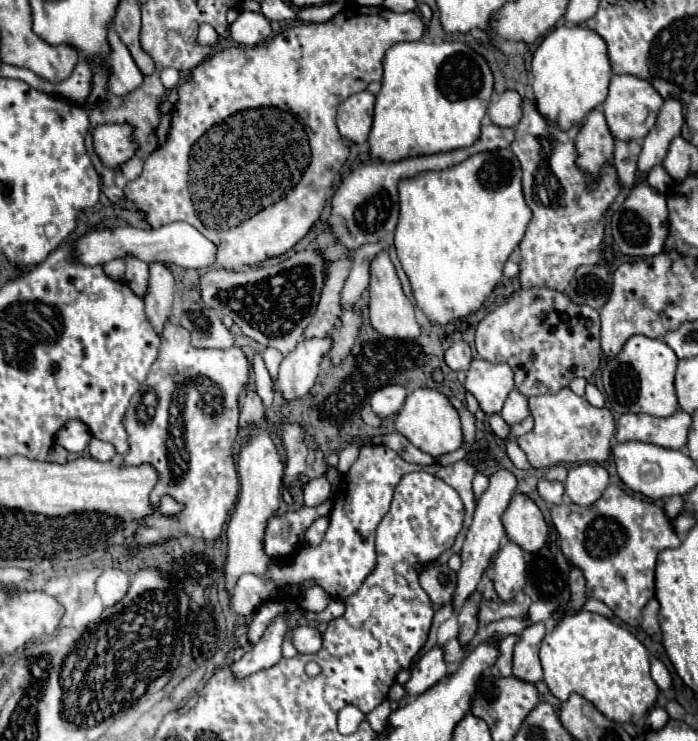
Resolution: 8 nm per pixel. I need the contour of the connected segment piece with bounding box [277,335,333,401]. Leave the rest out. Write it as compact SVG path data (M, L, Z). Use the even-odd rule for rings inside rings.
M329 335L301 339L297 347L283 359L279 367L277 387L283 393L285 401L293 401L309 393L315 384L319 367L331 351L331 345L333 339Z

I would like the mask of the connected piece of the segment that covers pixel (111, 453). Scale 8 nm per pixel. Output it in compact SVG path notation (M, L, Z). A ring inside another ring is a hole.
M95 437L89 443L89 453L91 453L91 457L95 457L99 461L111 461L111 459L117 457L113 445L109 445L109 443L101 441L101 439L95 439Z

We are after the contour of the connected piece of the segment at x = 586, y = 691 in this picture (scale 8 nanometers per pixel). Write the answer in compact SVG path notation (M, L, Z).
M565 613L543 637L539 657L545 683L559 701L565 701L571 693L579 693L617 723L639 723L659 693L649 675L649 653L645 645L629 629L599 613Z

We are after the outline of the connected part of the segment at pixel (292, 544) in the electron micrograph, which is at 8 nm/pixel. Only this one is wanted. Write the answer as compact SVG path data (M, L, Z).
M325 501L317 507L301 507L297 511L287 511L285 515L271 517L265 527L263 549L271 559L287 557L295 551L297 545L303 543L303 531L323 515L331 513L331 501Z

